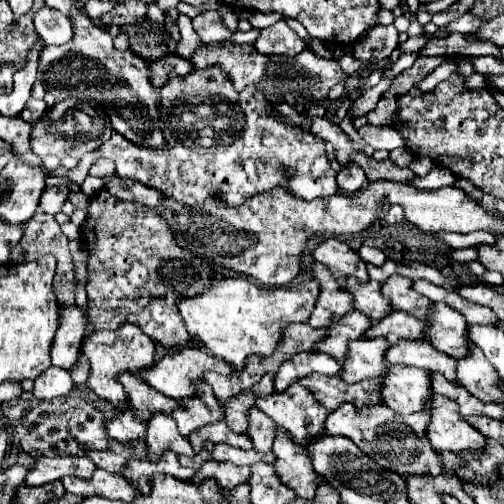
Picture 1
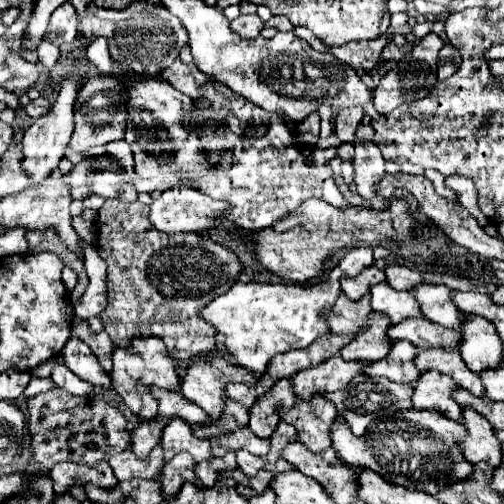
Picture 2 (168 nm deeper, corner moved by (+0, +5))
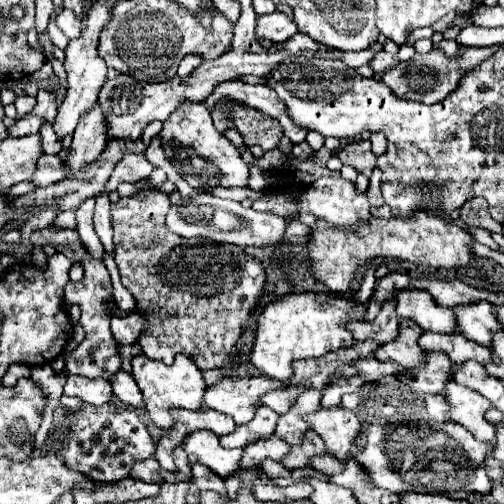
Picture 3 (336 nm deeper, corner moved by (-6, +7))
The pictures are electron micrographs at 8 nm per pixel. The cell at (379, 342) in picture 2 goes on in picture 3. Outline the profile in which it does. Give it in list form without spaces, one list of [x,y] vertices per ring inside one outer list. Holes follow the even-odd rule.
[[[400,320],[400,336],[388,344],[380,344],[376,350],[378,360],[394,360],[402,368],[412,368],[422,358],[422,348],[418,346],[418,336],[424,330],[418,328],[418,324],[412,324],[412,320]]]

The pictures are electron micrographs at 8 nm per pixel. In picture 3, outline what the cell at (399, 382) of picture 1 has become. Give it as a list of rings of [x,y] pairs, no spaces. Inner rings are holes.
[[[452,380],[444,390],[444,398],[450,402],[450,418],[470,430],[476,440],[484,440],[490,444],[496,440],[494,426],[484,418],[484,412],[492,408],[492,404],[488,404],[484,396]]]

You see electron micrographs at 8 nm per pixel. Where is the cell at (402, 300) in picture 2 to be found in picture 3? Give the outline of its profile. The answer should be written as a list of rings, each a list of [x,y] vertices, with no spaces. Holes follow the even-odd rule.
[[[396,290],[394,292],[396,314],[400,318],[414,320],[420,328],[430,332],[454,332],[456,316],[450,308],[438,306],[432,296],[420,290]]]

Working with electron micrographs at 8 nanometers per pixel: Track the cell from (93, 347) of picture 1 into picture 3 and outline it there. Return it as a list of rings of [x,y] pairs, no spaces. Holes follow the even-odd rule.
[[[138,354],[132,358],[132,376],[144,396],[144,408],[148,410],[152,422],[158,428],[170,428],[174,424],[172,416],[168,414],[170,408],[202,410],[202,396],[206,390],[206,382],[204,382],[200,370],[196,368],[196,364],[184,354],[176,356],[174,364],[170,364],[170,366],[166,366],[164,362],[152,360],[144,354]]]

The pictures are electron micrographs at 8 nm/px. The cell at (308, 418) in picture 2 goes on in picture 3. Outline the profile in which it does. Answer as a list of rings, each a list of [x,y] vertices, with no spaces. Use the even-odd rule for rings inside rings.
[[[322,408],[314,414],[306,416],[308,426],[322,436],[328,454],[336,456],[338,460],[346,460],[354,446],[354,438],[358,434],[358,418],[354,412],[344,408]]]

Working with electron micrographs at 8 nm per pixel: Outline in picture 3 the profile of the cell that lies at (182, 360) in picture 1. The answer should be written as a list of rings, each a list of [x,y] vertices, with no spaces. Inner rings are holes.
[[[224,376],[220,382],[206,388],[204,404],[216,412],[234,418],[236,424],[246,424],[258,410],[258,398],[272,390],[286,388],[286,382],[268,376]]]

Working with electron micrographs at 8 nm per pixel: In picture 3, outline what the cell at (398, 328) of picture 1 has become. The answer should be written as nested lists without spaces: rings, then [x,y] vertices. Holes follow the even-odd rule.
[[[430,331],[424,332],[418,344],[423,350],[442,351],[448,354],[448,358],[452,362],[466,362],[466,360],[476,360],[480,364],[484,364],[490,358],[490,350],[480,346],[474,340],[464,338],[458,332],[450,332],[449,334],[434,333]]]

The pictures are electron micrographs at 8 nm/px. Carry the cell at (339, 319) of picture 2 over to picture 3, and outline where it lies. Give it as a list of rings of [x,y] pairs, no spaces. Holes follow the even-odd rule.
[[[386,300],[374,322],[348,322],[348,332],[352,332],[352,336],[356,340],[372,338],[378,344],[384,344],[384,342],[390,342],[396,338],[398,322],[400,322],[400,318],[394,314],[392,300]]]

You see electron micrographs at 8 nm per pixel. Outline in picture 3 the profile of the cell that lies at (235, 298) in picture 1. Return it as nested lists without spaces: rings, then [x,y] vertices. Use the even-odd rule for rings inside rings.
[[[312,291],[290,292],[280,296],[278,300],[268,302],[258,314],[258,326],[254,332],[254,344],[250,350],[250,362],[256,368],[256,374],[270,376],[276,380],[286,382],[292,376],[290,362],[296,358],[316,358],[324,356],[326,352],[338,350],[342,346],[352,346],[354,338],[346,330],[346,324],[351,321],[348,312],[364,310],[354,298],[348,300],[342,296],[334,296],[325,302],[325,293]],[[350,300],[350,301],[349,301]],[[330,326],[330,328],[326,328]]]

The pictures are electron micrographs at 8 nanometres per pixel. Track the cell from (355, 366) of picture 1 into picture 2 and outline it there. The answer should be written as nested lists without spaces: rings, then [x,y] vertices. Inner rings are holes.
[[[398,340],[398,342],[392,342],[392,350],[386,358],[372,362],[366,368],[366,374],[384,376],[398,384],[414,384],[414,382],[418,382],[418,378],[422,374],[416,368],[414,358],[416,358],[416,348],[406,340]]]

